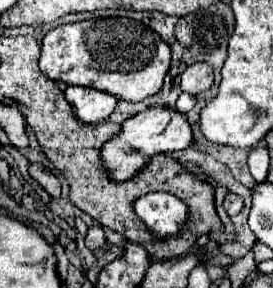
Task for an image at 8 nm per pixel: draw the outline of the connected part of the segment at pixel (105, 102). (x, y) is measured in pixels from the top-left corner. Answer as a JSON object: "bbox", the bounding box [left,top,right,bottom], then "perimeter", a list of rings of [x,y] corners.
{"bbox":[65,86,117,124],"perimeter":[[[67,86],[65,98],[71,104],[73,112],[77,114],[77,118],[85,124],[97,124],[109,120],[109,116],[117,108],[115,96],[83,86]]]}

